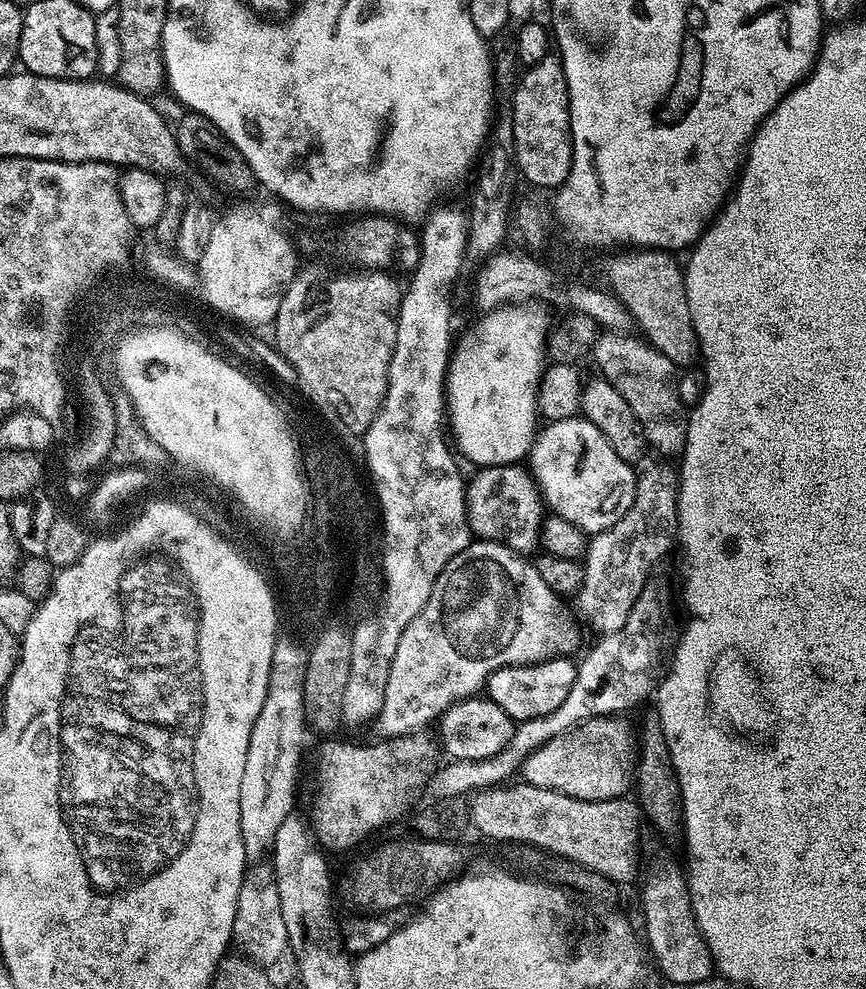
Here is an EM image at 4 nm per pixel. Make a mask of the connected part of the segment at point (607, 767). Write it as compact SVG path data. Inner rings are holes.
M593 718L558 738L550 738L520 767L523 783L558 790L590 802L619 800L634 776L634 736L620 718Z

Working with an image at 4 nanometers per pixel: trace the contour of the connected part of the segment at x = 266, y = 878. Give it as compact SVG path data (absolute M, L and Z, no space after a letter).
M252 862L244 869L244 877L242 878L242 890L238 890L238 906L234 914L234 930L232 931L232 939L235 947L249 960L261 965L269 966L275 960L280 960L290 948L288 931L286 930L286 921L282 919L282 902L278 898L278 886L276 885L276 874L271 863L256 864L260 862Z

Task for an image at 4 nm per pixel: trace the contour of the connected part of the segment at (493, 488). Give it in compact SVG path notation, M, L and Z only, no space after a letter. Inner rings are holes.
M503 464L480 468L477 473L466 484L468 524L472 527L473 537L504 544L521 554L535 553L540 543L540 528L546 517L546 505L529 469L520 464Z

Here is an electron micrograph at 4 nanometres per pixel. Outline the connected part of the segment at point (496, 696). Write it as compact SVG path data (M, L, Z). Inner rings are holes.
M561 658L541 660L538 664L519 664L502 670L494 670L488 676L486 685L487 699L492 700L502 710L506 710L513 722L542 718L562 706L566 702L566 694L576 681L577 665Z

